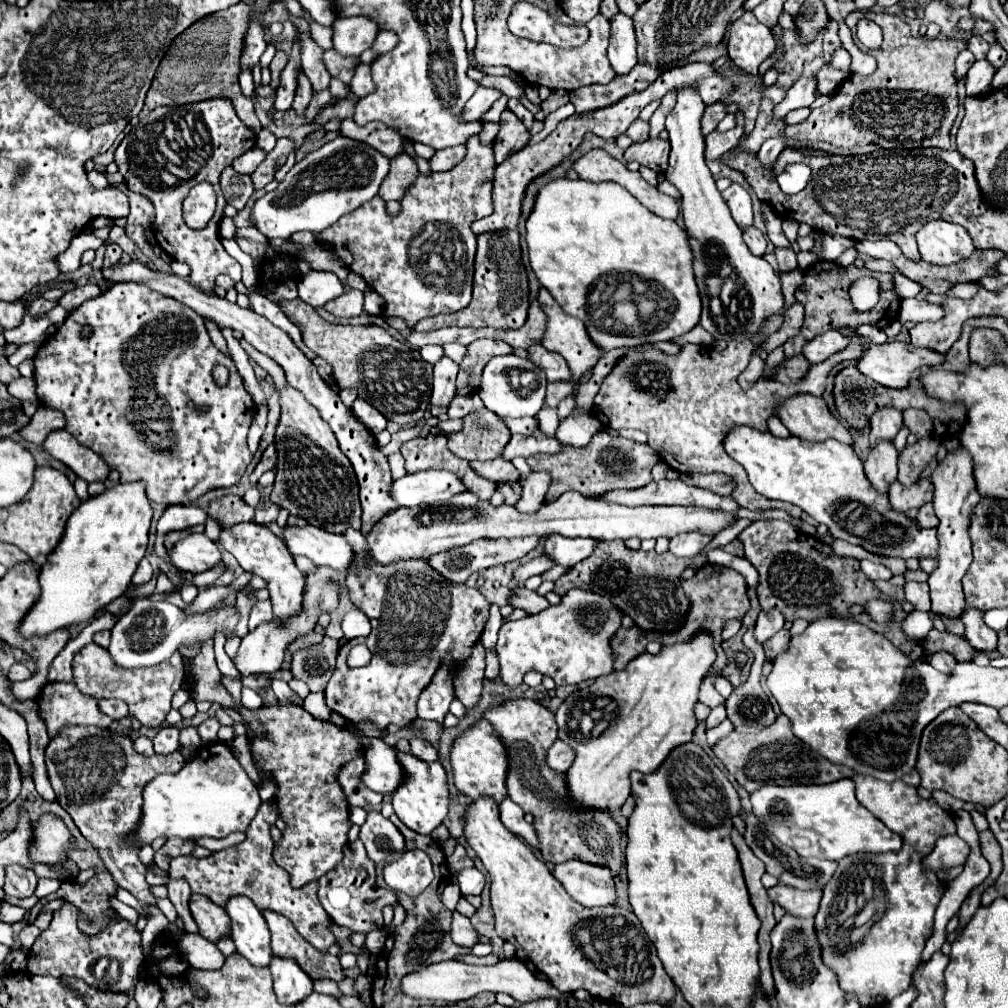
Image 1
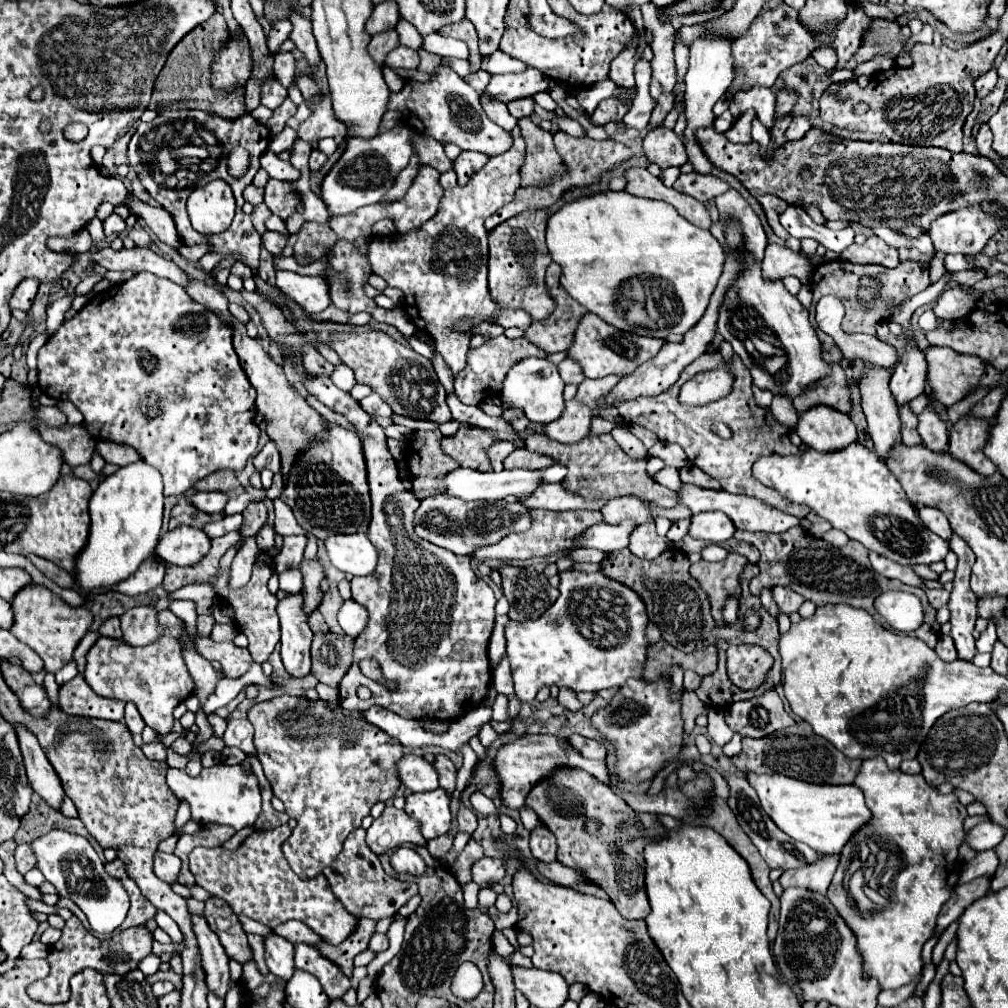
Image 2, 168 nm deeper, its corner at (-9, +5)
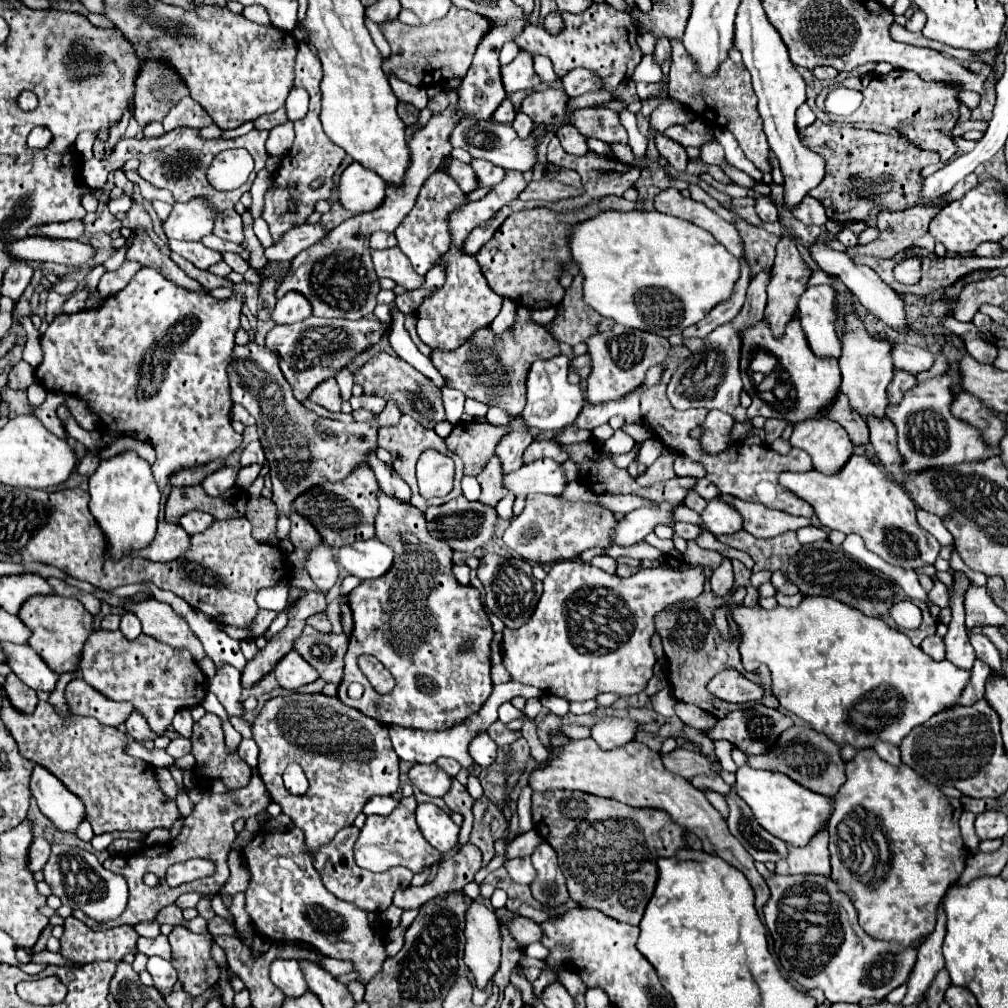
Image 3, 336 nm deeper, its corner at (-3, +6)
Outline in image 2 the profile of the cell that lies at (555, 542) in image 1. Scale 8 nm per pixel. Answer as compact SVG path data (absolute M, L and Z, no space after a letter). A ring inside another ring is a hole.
M628 519L626 523L598 523L594 527L590 527L588 531L582 533L582 537L578 539L578 545L582 547L594 547L606 553L618 551L628 547L630 543L630 533L638 527L638 523L634 523L632 519Z

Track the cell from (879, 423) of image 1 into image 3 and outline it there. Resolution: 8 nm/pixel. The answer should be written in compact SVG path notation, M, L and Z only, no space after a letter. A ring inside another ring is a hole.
M822 242L820 244L812 244L808 248L810 256L814 258L814 262L828 274L836 274L844 284L846 288L858 298L858 302L872 314L876 316L880 322L884 322L886 326L892 326L896 332L910 332L910 326L906 322L906 304L904 300L900 298L898 292L894 292L872 268L868 266L860 266L860 264L854 264L844 252L836 252L832 248L826 248Z

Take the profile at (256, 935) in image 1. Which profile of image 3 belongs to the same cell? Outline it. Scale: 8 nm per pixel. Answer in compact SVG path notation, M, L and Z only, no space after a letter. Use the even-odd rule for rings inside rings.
M276 958L270 964L270 980L286 994L286 996L298 996L304 994L308 988L302 976L302 970L298 966L298 960L286 960Z

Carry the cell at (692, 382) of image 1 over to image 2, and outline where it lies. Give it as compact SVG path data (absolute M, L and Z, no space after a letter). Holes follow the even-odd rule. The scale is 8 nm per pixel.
M704 353L702 357L692 361L682 371L678 383L674 383L674 387L660 393L658 397L640 397L640 399L634 399L634 401L618 403L616 407L618 407L624 423L642 425L642 427L654 431L660 441L680 445L686 451L688 459L696 467L700 467L704 473L708 473L710 477L720 481L724 491L750 495L750 497L756 497L756 499L764 501L770 507L776 507L776 509L784 511L784 513L790 513L790 515L796 515L796 517L806 517L810 513L810 507L790 503L788 499L782 499L782 495L778 495L778 491L774 491L770 487L764 487L752 475L752 465L754 465L754 461L758 457L772 455L772 453L778 453L778 455L802 455L802 451L806 447L802 447L802 445L794 447L790 443L790 437L788 437L790 435L788 427L776 423L772 419L770 409L762 409L762 407L756 405L756 401L752 397L752 377L750 377L750 371L740 361L740 357L732 359L730 369L734 371L734 387L732 387L732 393L726 399L720 399L720 401L704 405L704 407L686 407L686 405L678 403L678 391L690 377L694 377L696 373L714 369L720 363L722 363L720 353L714 353L714 355ZM716 421L724 421L724 423L730 425L732 439L720 439L718 435L714 435L710 431L710 427Z

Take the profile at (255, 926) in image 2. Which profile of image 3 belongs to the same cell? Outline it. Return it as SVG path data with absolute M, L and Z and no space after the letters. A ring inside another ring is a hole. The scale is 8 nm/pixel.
M215 916L208 922L208 930L213 937L216 937L219 935L233 935L236 932L236 927L228 920Z

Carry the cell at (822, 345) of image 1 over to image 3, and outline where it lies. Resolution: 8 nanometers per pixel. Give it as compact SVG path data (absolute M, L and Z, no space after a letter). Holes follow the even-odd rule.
M906 342L892 346L890 356L892 356L896 370L906 370L910 374L918 374L922 370L928 370L934 364L934 356L926 348L910 346Z

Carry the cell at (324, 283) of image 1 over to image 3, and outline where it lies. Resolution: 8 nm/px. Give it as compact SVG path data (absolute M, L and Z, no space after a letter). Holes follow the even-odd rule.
M294 290L284 294L272 312L272 318L276 324L292 324L292 322L300 322L308 316L312 316L310 302Z

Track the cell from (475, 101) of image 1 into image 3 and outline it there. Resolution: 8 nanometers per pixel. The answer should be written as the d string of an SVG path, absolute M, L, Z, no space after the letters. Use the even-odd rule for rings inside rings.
M520 52L510 64L502 66L502 84L506 94L516 90L534 90L540 86L540 78L532 68L532 56Z

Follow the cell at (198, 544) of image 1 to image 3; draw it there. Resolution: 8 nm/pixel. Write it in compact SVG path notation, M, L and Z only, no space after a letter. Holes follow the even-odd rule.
M160 522L156 538L144 550L138 550L136 556L152 562L172 562L190 550L190 534L180 524Z

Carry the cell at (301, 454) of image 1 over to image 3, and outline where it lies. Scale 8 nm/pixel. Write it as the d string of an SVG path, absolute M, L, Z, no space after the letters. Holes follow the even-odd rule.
M358 464L344 480L330 482L326 480L320 486L314 486L302 492L294 502L292 510L304 516L320 534L320 538L338 548L354 540L366 540L374 536L374 518L376 518L376 490L378 482L374 472L368 466Z

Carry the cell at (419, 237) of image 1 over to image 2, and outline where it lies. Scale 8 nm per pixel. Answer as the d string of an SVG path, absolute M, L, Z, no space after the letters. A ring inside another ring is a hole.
M520 127L512 129L512 137L512 149L506 155L490 157L486 167L472 175L466 187L448 189L438 213L418 231L394 235L382 239L380 247L370 247L372 271L390 287L404 291L404 311L418 329L434 339L438 353L454 375L466 367L470 331L480 323L496 323L504 329L518 327L522 331L532 323L526 311L502 309L488 293L488 231L484 229L484 221L514 199L514 193L520 189L520 167L526 155ZM460 319L470 319L472 325L468 329L456 329L454 325Z

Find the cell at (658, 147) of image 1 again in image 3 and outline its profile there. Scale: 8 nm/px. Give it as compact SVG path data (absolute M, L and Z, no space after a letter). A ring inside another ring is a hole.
M658 132L658 134L654 136L654 144L656 144L658 154L660 154L662 158L666 158L674 170L678 170L678 172L684 172L684 170L686 170L688 156L686 156L686 150L684 150L678 142L674 142L674 140L670 140L668 136L664 136L662 132Z

